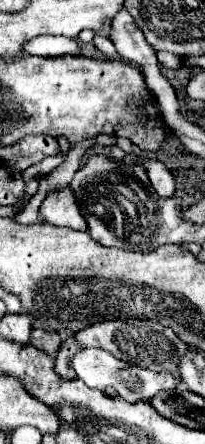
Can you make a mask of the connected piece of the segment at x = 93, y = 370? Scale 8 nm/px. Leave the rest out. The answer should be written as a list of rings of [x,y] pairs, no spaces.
[[[82,349],[78,351],[70,361],[70,367],[76,369],[78,377],[92,389],[100,389],[100,391],[106,391],[106,387],[120,387],[126,389],[126,399],[130,403],[136,403],[136,401],[144,401],[146,397],[152,397],[164,389],[176,389],[180,385],[178,379],[174,379],[170,373],[154,373],[154,371],[148,371],[148,369],[140,369],[140,367],[132,367],[120,359],[116,359],[112,353],[104,351],[104,349]]]

